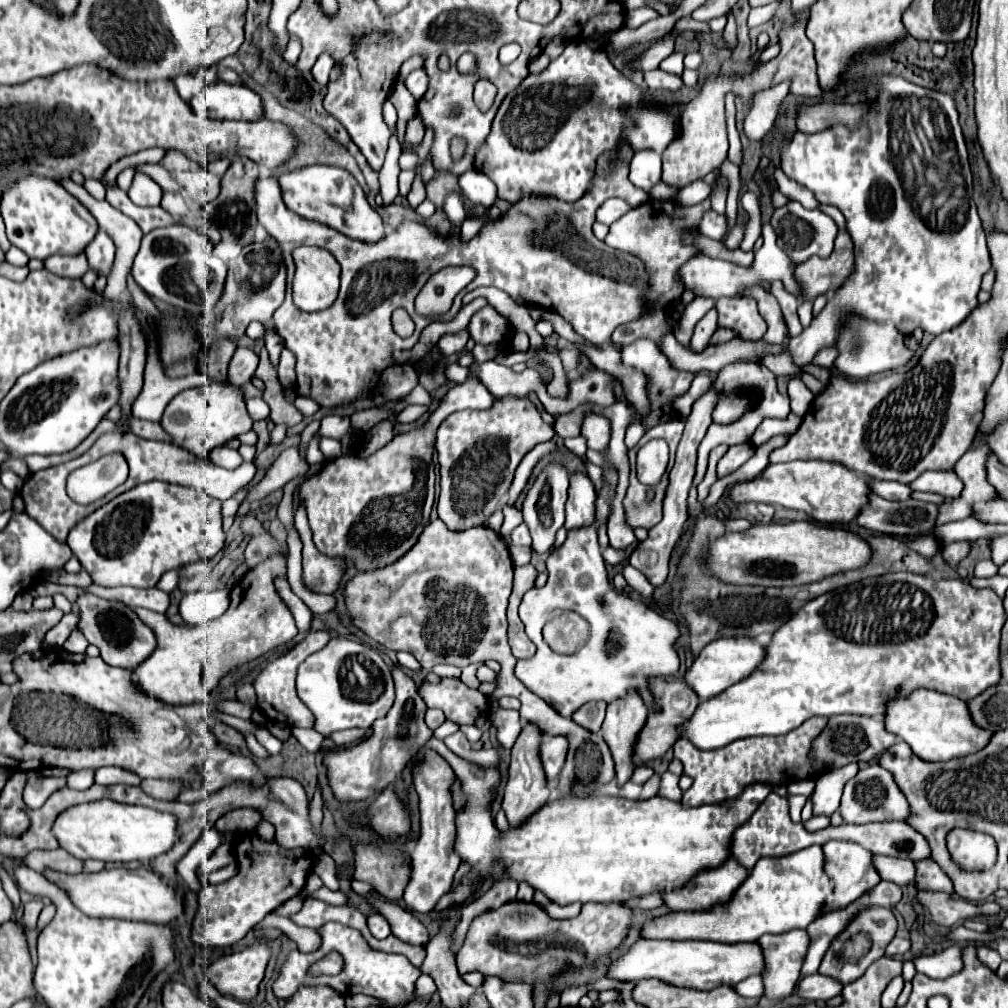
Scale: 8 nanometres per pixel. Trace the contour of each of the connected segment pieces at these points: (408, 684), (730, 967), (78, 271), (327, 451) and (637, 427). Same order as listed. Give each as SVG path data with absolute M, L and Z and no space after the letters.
M398 665L392 667L392 675L396 683L394 705L386 717L374 721L372 733L351 748L324 751L324 767L326 767L328 785L334 793L334 799L338 801L364 801L380 793L384 787L396 781L402 769L426 747L428 739L432 737L432 731L424 723L426 703L418 695L414 681L406 673L402 673Z
M636 941L628 953L620 955L608 965L606 977L614 981L640 981L662 979L678 987L714 989L718 985L734 987L738 981L760 975L764 957L758 943L718 943L718 941Z
M52 255L46 259L46 269L52 271L54 275L62 275L68 279L82 279L84 273L88 271L88 261L86 255Z
M320 437L320 451L324 453L324 459L334 459L342 455L342 445L336 439L328 439L328 437Z
M636 421L636 423L632 423L632 425L628 427L628 431L626 431L626 447L628 449L632 449L632 447L640 441L640 437L644 435L642 431L644 431L644 429L642 429L642 423L640 423L640 421Z

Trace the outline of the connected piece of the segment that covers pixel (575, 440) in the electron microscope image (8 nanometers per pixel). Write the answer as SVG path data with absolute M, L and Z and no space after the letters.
M572 437L572 439L566 439L564 445L566 445L576 457L580 457L580 459L586 457L586 441L584 441L584 437Z

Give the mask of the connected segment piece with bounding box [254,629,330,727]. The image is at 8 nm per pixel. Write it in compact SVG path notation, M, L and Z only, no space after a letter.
M326 629L314 631L308 637L304 637L300 643L296 643L294 649L290 649L286 655L268 663L268 667L258 675L258 679L254 683L254 689L256 689L256 695L258 695L258 709L270 721L286 721L290 727L314 727L312 711L306 705L302 705L298 695L296 695L296 671L298 671L298 665L308 655L320 651L328 641L330 641L330 631L326 631Z

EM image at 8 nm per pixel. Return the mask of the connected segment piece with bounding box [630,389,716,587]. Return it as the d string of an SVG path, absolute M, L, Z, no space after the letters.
M712 389L710 393L706 393L702 399L698 399L692 407L692 413L686 417L686 427L684 427L684 435L680 439L680 445L678 445L678 451L676 451L676 463L674 463L674 469L670 471L668 479L668 489L666 489L666 497L664 497L664 517L662 521L648 531L648 539L642 541L638 545L638 549L632 553L630 557L630 565L636 567L638 571L642 571L646 575L646 579L654 585L654 587L662 587L668 579L668 561L670 561L670 553L682 533L682 525L686 521L686 499L688 499L688 489L692 485L692 479L694 479L694 467L696 467L696 451L698 451L698 445L700 441L704 439L710 423L712 423L712 409L714 409L714 401L716 399L716 391Z

